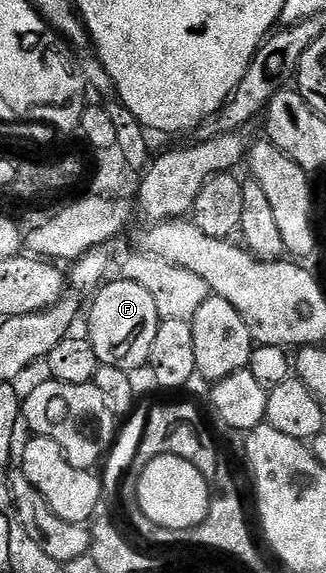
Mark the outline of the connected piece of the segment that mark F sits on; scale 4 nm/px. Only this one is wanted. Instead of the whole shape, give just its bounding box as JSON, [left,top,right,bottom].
[87,277,162,373]

